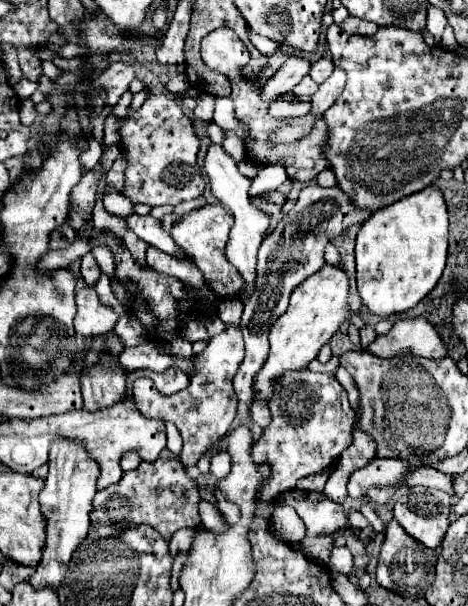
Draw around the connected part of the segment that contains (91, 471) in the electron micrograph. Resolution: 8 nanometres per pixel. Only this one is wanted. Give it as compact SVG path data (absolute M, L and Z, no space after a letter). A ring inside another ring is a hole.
M59 441L49 449L49 477L41 491L41 507L47 517L47 545L43 551L43 559L29 579L33 589L53 587L59 589L65 571L69 569L69 561L73 551L85 541L89 533L89 513L93 509L93 497L97 493L97 477L99 465L97 461L79 445L79 441Z

